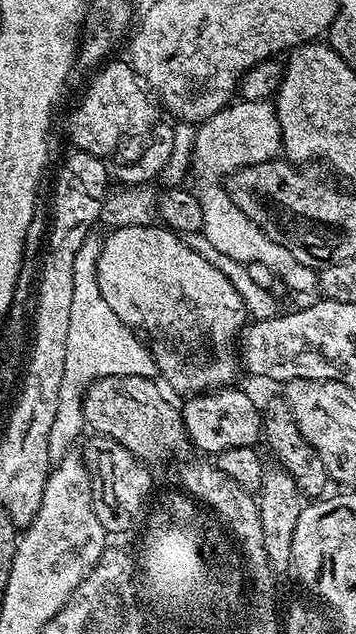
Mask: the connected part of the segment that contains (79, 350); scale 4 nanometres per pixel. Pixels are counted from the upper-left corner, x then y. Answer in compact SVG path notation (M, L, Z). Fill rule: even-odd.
M92 234L87 237L85 242L81 242L81 250L77 250L77 254L73 258L73 306L69 309L69 334L65 337L65 374L61 378L61 390L59 391L59 401L57 402L57 415L53 417L53 427L49 429L49 458L53 462L58 462L68 455L69 450L75 444L75 439L79 436L79 426L81 427L81 421L83 419L82 412L82 399L81 393L87 387L87 385L93 383L94 380L100 380L103 376L150 376L156 375L157 369L155 366L155 357L148 345L144 343L142 339L132 329L127 327L125 322L121 322L121 318L117 318L117 314L113 314L113 309L105 302L105 298L101 296L101 286L97 286L97 258L101 254L103 249L103 240L98 235Z

